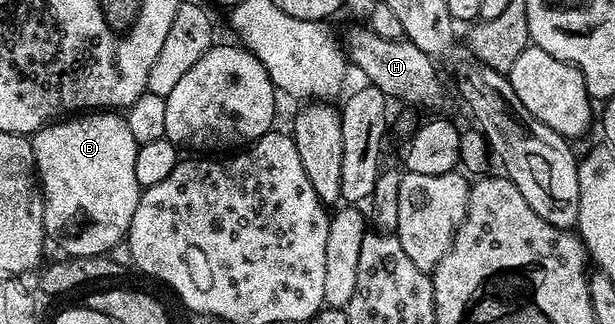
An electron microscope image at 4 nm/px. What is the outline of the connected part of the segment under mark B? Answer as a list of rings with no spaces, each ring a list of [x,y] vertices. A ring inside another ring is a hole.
[[[88,110],[83,114],[72,114],[59,122],[49,122],[37,132],[31,133],[32,149],[36,159],[36,171],[40,178],[40,186],[44,194],[44,231],[49,237],[56,239],[56,244],[61,248],[61,253],[68,256],[102,256],[111,253],[116,243],[123,241],[128,235],[128,227],[134,218],[134,210],[140,201],[142,191],[138,178],[134,178],[134,158],[136,157],[136,144],[134,137],[130,134],[130,126],[127,125],[125,117],[116,110]]]

